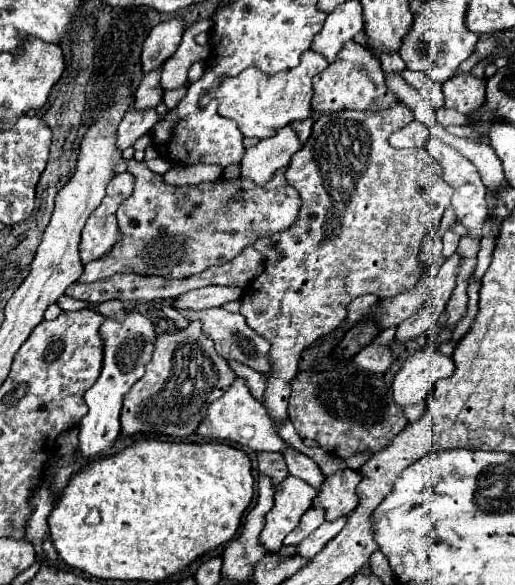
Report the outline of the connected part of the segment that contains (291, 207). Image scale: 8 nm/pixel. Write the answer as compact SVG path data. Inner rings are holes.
M126 160L126 170L134 176L134 192L132 196L118 208L116 218L118 226L122 230L122 244L116 246L110 256L96 260L90 266L84 266L82 276L76 280L78 284L90 284L108 276L114 276L118 272L138 272L138 274L150 274L150 276L166 276L166 278L186 278L192 274L198 274L206 270L212 264L222 264L226 260L232 260L246 244L254 244L258 236L270 236L274 232L280 232L288 228L300 208L300 196L294 188L288 188L282 172L266 184L266 188L254 188L248 180L238 178L236 182L226 182L224 178L218 178L216 182L204 182L196 186L168 186L164 184L162 176L148 170L144 162L138 160ZM244 190L242 202L232 202L232 196Z

